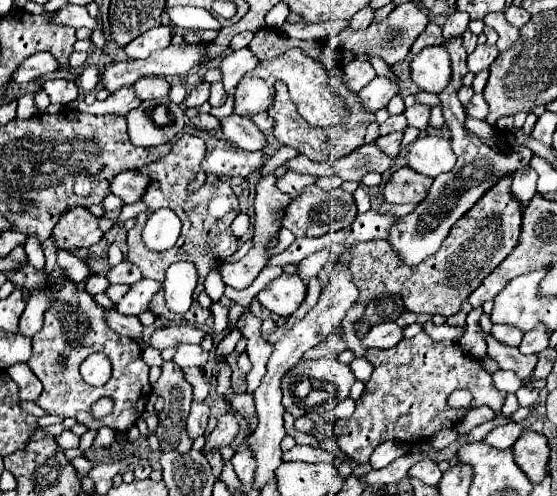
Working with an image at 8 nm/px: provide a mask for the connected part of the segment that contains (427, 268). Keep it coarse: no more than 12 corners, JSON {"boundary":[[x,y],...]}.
{"boundary":[[501,177],[437,255],[401,267],[387,240],[345,245],[355,303],[411,313],[461,303],[513,251],[521,201]]}

